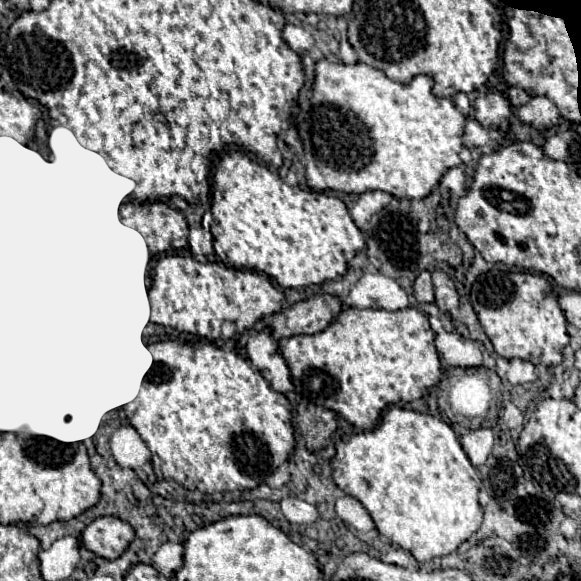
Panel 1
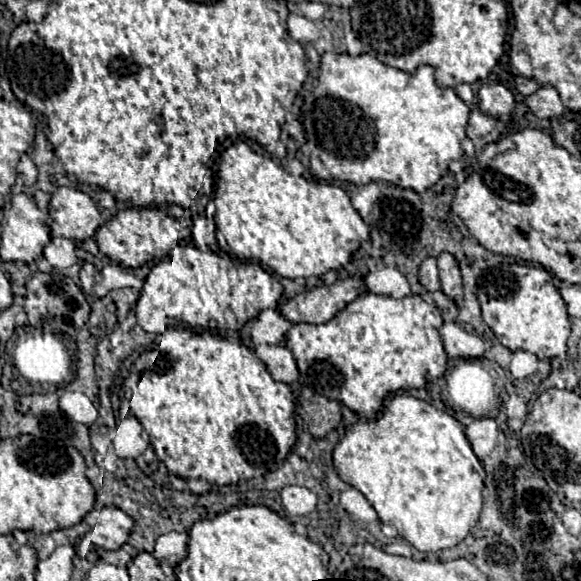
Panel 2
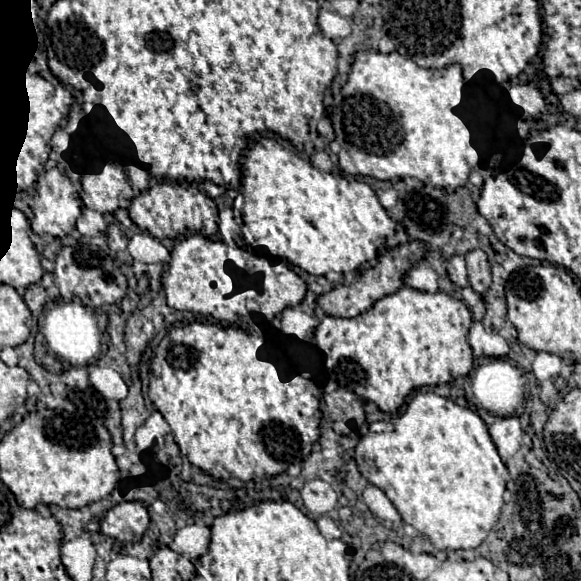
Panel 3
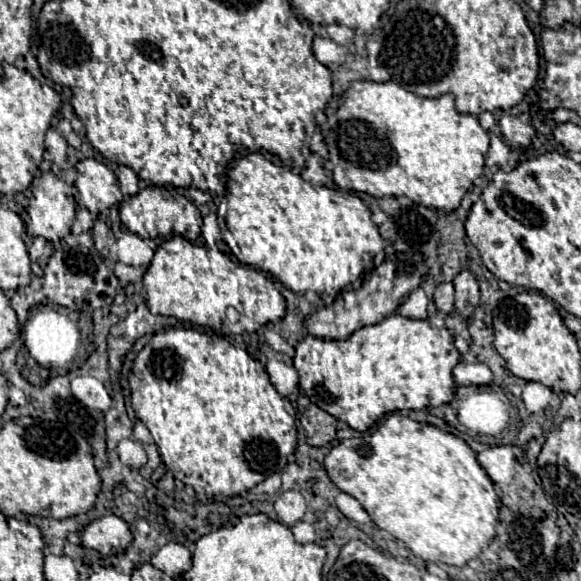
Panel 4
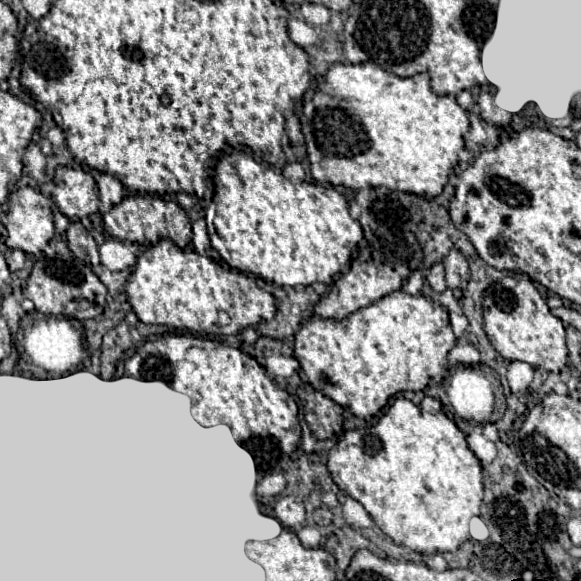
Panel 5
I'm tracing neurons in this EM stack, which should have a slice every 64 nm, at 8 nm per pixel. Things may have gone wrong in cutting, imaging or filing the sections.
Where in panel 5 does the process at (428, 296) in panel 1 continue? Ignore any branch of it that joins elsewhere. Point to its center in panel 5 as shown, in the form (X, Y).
(436, 276)

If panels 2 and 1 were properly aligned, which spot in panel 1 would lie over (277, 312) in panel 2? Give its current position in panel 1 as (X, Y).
(274, 321)

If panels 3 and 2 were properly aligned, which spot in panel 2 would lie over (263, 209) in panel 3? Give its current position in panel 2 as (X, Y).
(237, 213)

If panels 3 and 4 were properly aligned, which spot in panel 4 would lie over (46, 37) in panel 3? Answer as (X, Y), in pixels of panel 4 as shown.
(33, 34)

